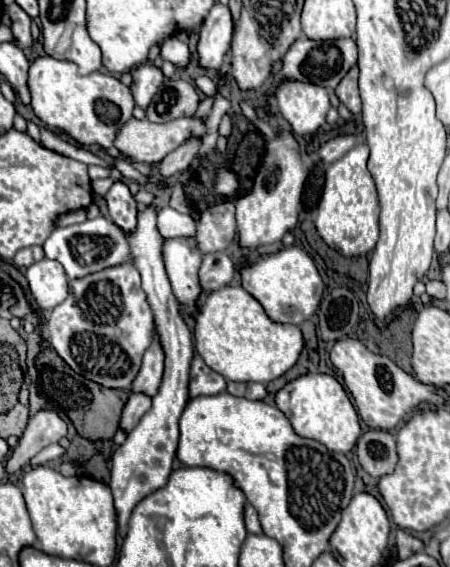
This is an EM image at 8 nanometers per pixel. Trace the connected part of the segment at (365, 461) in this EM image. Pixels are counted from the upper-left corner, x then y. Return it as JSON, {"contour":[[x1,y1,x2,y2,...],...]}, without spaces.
{"contour":[[366,431,356,443,360,467,374,479,390,475,398,463,396,441,388,431]]}

